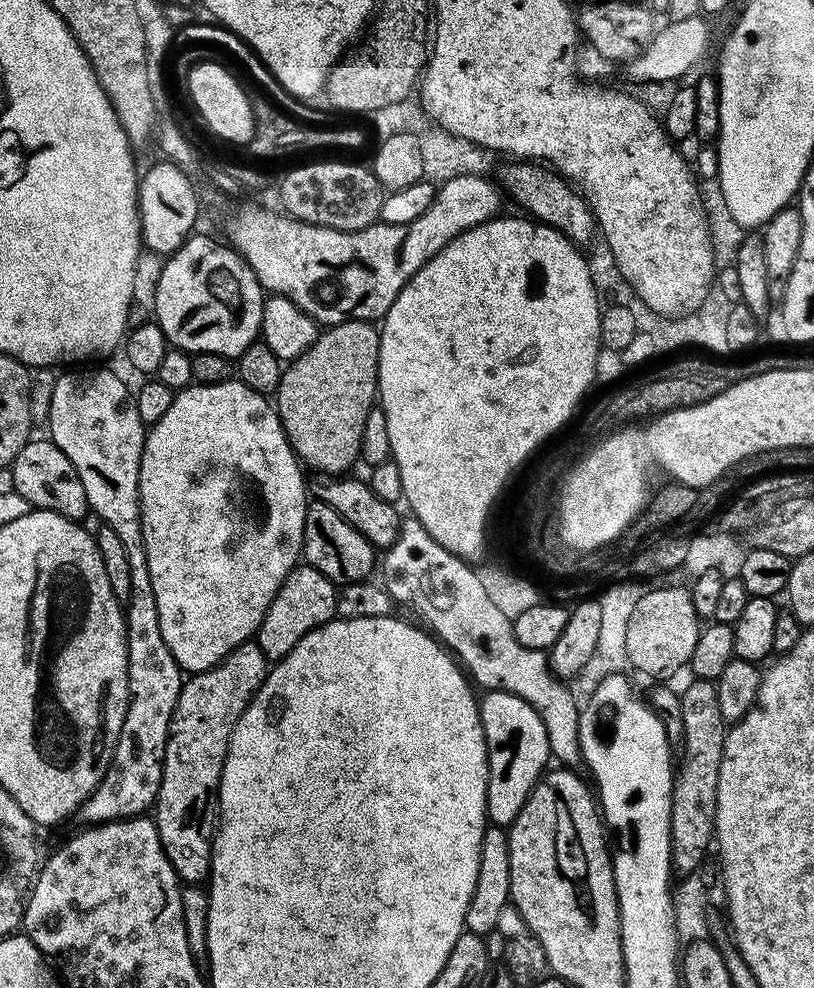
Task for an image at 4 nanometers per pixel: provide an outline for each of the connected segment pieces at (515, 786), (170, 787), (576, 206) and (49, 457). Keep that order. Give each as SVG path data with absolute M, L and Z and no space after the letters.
M491 690L483 695L479 705L488 747L488 818L493 825L511 826L526 798L536 789L537 782L549 767L546 726L542 726L542 718L538 718L536 711L521 696Z
M249 642L239 644L225 660L221 660L210 670L189 675L180 685L178 702L174 706L174 714L168 727L164 769L160 789L156 795L154 819L162 842L162 850L166 850L170 866L174 866L177 876L185 885L196 886L209 879L212 870L212 841L218 827L220 779L230 738L234 734L234 726L238 726L238 718L242 718L246 706L256 697L256 692L264 684L269 671L270 661L266 658L266 654L262 654L262 650L255 642Z
M508 162L504 168L502 188L508 192L539 223L558 229L562 235L577 246L591 245L598 236L598 225L588 201L569 184L559 172L540 162Z
M43 439L29 440L26 447L12 460L10 467L14 476L15 492L26 498L33 509L62 514L68 520L83 521L83 516L89 515L90 509L82 478L78 478L74 462L70 462L70 458L66 458L66 454L58 450L51 439Z

